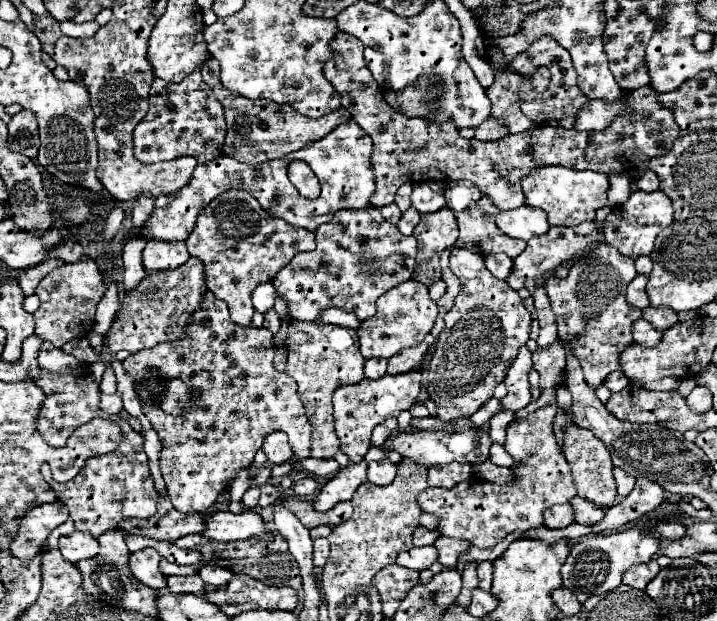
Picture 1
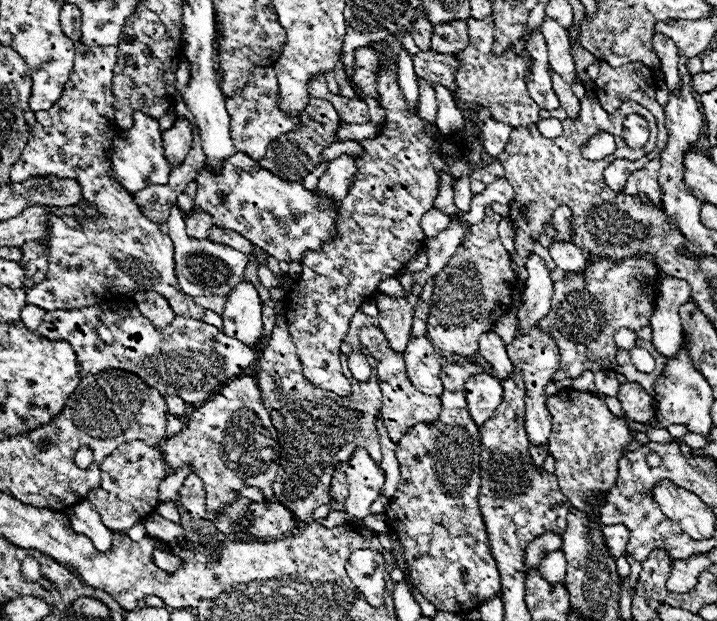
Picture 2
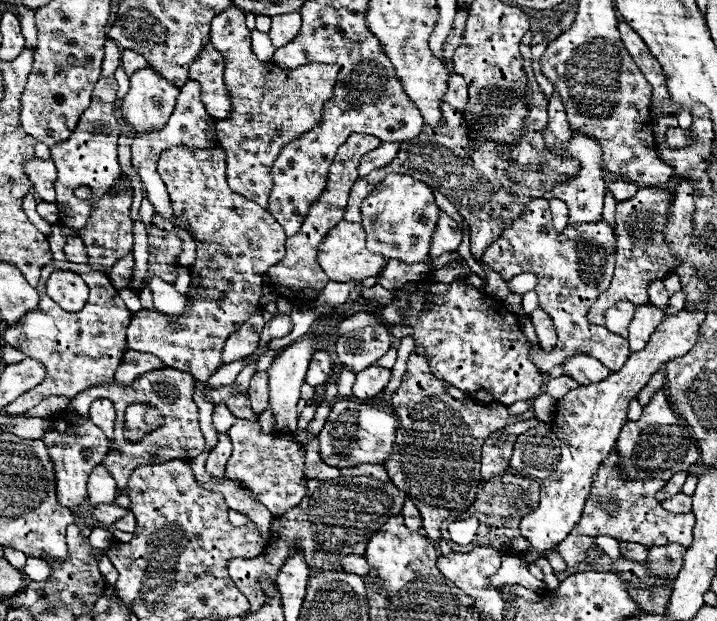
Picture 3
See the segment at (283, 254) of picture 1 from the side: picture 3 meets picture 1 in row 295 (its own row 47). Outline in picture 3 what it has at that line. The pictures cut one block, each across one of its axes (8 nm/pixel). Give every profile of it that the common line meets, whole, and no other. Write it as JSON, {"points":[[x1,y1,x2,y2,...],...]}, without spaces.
{"points":[[234,4,212,18,210,44,224,56,224,84,232,102,230,118,216,120,218,142,226,150,228,186,266,208,272,190,270,172,278,150,282,150,290,138,296,138,302,130,310,130,314,122,320,122,322,106,326,98,332,98,338,66,310,62,294,70,284,70,272,62,258,60,250,48,250,30,244,24,244,14]]}

